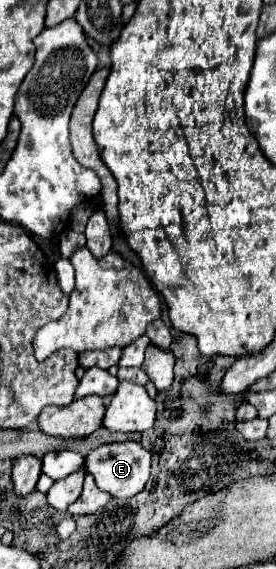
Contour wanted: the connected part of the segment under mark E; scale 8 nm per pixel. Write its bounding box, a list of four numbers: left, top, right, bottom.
[85,442,151,498]

